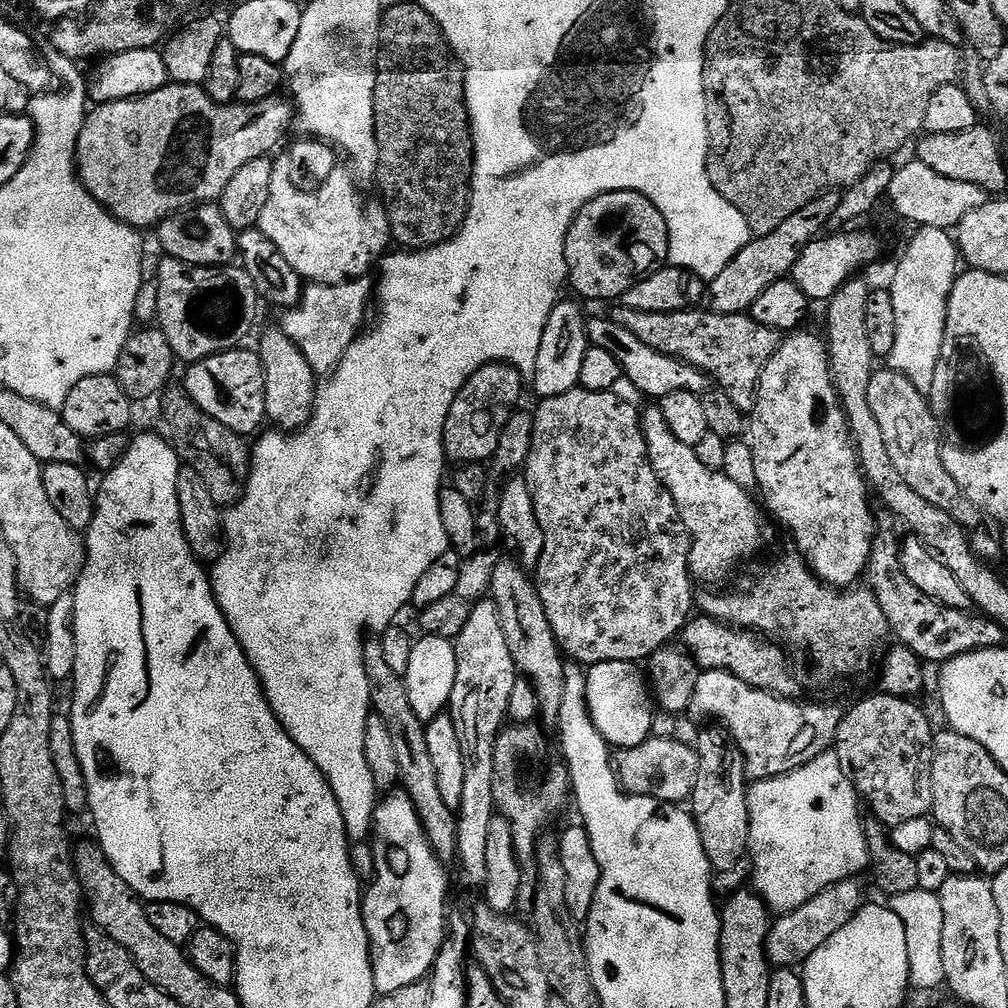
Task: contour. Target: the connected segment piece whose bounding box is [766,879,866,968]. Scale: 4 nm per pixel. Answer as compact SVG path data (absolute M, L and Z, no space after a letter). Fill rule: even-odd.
M851 879L831 884L817 896L812 896L810 902L798 906L798 910L777 915L772 921L772 929L766 942L769 965L776 968L796 968L807 964L823 944L830 942L830 938L834 938L834 934L838 934L838 930L842 930L865 907L866 899L864 900L856 883L855 879Z

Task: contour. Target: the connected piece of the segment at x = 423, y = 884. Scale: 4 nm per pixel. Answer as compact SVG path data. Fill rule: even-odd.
M388 794L377 803L376 815L372 826L372 864L376 867L376 881L372 885L367 885L366 891L362 896L362 911L364 914L364 925L368 931L368 946L372 953L372 973L374 974L374 982L376 990L380 996L389 996L398 990L402 990L402 986L410 986L411 984L419 984L432 971L432 963L436 961L436 956L440 952L440 947L444 944L446 935L446 920L444 924L444 903L448 900L448 872L445 861L438 859L434 854L434 850L430 846L430 842L424 836L424 827L418 818L418 814L414 810L414 802L406 794Z

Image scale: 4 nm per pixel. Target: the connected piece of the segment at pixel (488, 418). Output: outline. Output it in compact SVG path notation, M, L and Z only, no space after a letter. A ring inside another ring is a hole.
M484 364L454 398L450 414L444 423L444 454L456 466L478 464L491 461L498 450L502 430L514 412L520 400L520 380L522 374L511 364Z

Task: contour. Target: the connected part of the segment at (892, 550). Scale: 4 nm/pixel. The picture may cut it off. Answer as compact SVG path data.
M887 510L881 513L878 516L876 538L872 541L872 557L868 560L866 584L872 589L874 598L878 598L882 614L886 614L891 635L897 636L900 639L897 641L903 647L909 648L921 662L936 664L935 666L943 666L962 654L1001 647L1005 643L1006 633L1001 630L999 624L995 624L983 614L944 608L934 602L934 598L926 598L926 594L922 594L922 590L918 590L918 586L914 586L914 582L906 578L900 561L902 540L901 537L896 537L898 521Z

